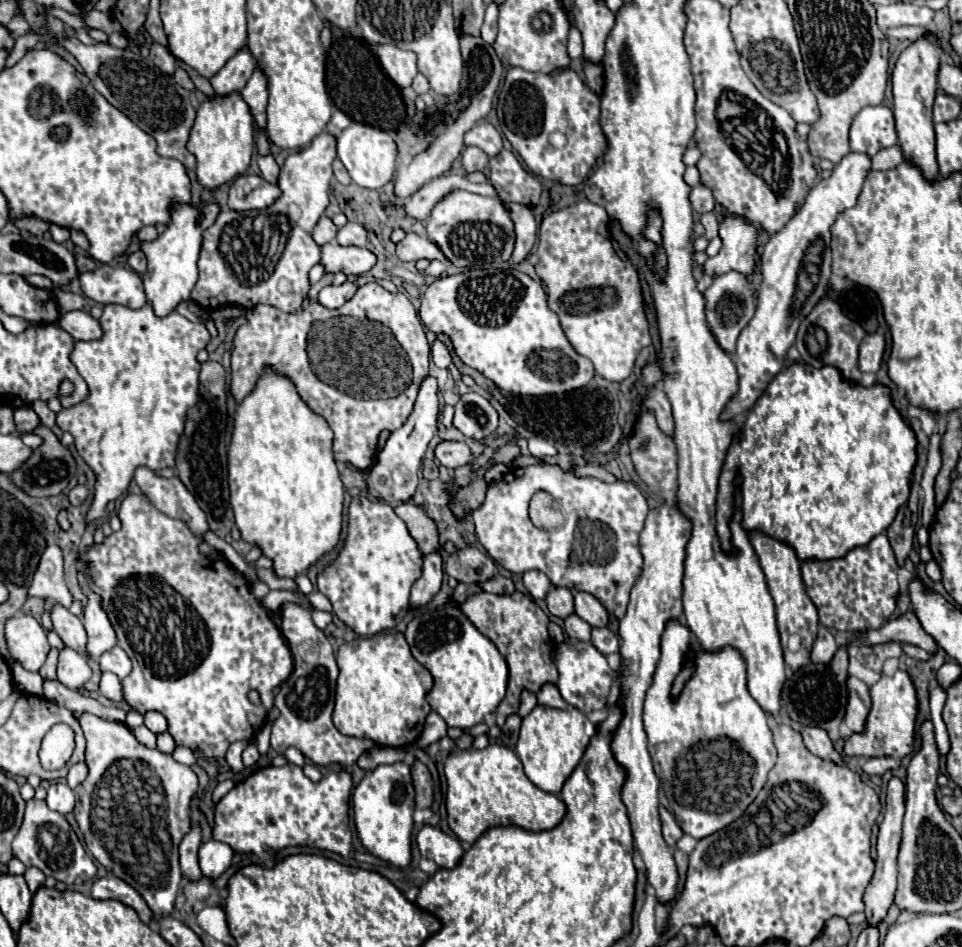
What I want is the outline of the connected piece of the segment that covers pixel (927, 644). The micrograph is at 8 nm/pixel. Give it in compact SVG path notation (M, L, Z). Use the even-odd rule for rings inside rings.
M906 612L898 618L892 618L878 630L862 632L856 640L858 646L860 644L886 644L886 642L900 642L900 644L906 642L906 644L914 644L914 646L926 650L928 654L936 652L934 638L924 632L918 618L914 616L914 612Z

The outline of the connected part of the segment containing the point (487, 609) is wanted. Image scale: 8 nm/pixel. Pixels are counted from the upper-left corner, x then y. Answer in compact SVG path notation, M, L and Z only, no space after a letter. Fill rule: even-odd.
M482 592L470 596L460 608L470 618L470 622L496 644L496 648L500 650L500 654L508 664L508 672L510 672L508 692L502 704L496 708L496 724L504 726L506 716L518 714L520 694L524 690L536 694L544 684L558 682L558 670L552 662L554 642L548 634L548 616L542 612L542 608L534 604L532 598L520 592L514 592L512 596L496 596L496 594Z

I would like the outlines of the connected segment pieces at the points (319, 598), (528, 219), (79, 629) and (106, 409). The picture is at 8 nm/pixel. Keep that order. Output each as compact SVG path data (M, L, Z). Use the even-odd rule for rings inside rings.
M319 591L312 592L308 595L308 599L314 609L332 613L332 605L330 601Z
M506 204L510 210L510 218L514 222L514 232L516 232L516 246L512 252L512 260L518 264L530 254L530 248L536 242L536 222L528 206L522 204Z
M56 604L54 610L52 610L52 624L54 624L56 634L62 638L62 642L66 646L70 646L78 654L82 654L86 660L90 658L88 652L86 652L88 636L84 632L84 624L80 622L80 618L76 618L66 608L62 608L60 604Z
M108 304L104 306L100 326L104 330L104 336L92 342L76 342L70 356L80 376L88 384L90 396L84 402L58 412L56 416L58 428L74 436L74 446L78 454L96 474L94 502L86 514L88 524L102 520L106 516L108 502L118 500L128 492L136 468L174 468L176 444L180 434L184 432L186 412L198 402L200 362L196 360L196 354L210 342L210 332L204 324L190 322L178 312L172 312L166 318L158 318L154 316L150 304L140 310L130 310L120 304Z

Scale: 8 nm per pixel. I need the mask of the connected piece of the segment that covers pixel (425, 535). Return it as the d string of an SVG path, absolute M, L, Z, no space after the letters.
M404 502L394 508L396 514L406 522L410 536L416 540L418 550L422 554L430 554L438 550L438 530L436 524L426 518L424 510L420 506L414 506L412 502Z

